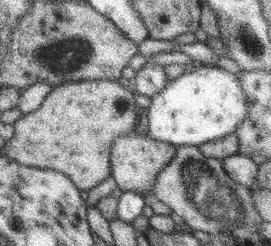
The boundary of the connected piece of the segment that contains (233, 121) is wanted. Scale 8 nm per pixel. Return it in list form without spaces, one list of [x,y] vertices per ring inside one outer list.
[[[196,64],[192,71],[185,72],[174,81],[169,81],[167,87],[151,97],[151,105],[147,108],[148,134],[153,139],[171,143],[174,146],[195,146],[208,142],[217,142],[222,137],[236,133],[237,126],[248,116],[248,105],[237,79],[238,74],[218,66]]]

